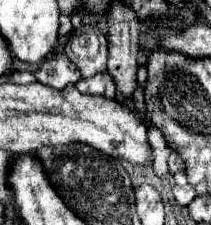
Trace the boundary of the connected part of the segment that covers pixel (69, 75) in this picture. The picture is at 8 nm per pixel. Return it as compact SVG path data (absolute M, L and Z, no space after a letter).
M56 52L52 58L42 62L40 70L36 72L36 78L44 86L64 90L68 84L76 84L76 80L80 80L80 72L68 60L68 56L64 56L62 52Z

